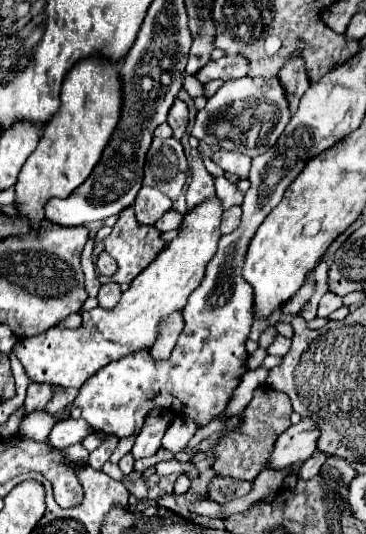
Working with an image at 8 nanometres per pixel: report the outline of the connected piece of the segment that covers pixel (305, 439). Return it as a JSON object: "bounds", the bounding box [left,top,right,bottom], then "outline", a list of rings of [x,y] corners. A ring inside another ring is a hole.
{"bounds":[267,419,319,471],"outline":[[[301,419],[297,425],[285,429],[273,445],[267,469],[281,471],[297,461],[305,461],[317,449],[319,429],[311,419]]]}

